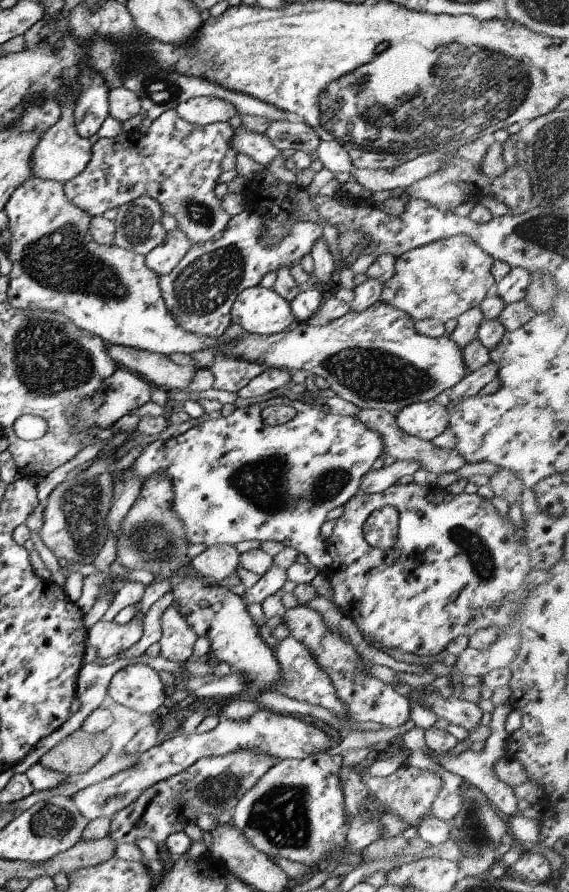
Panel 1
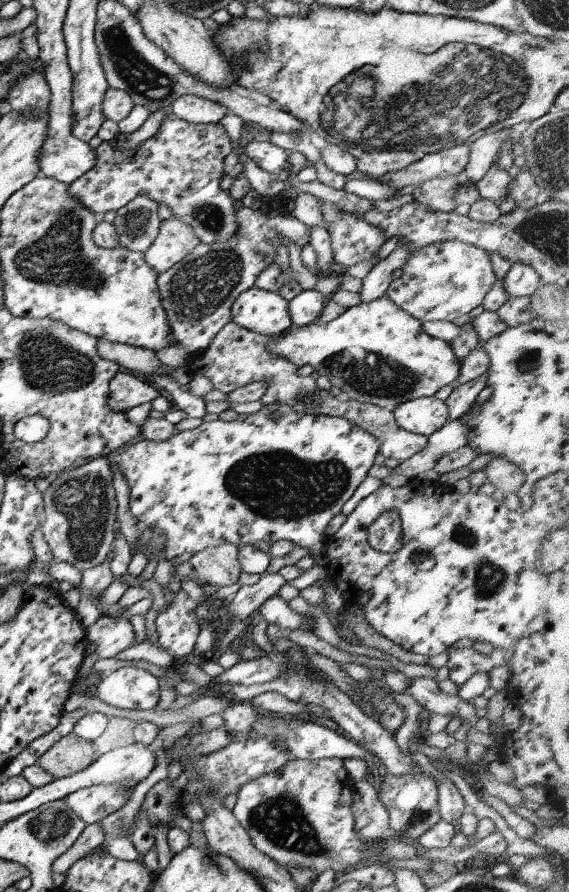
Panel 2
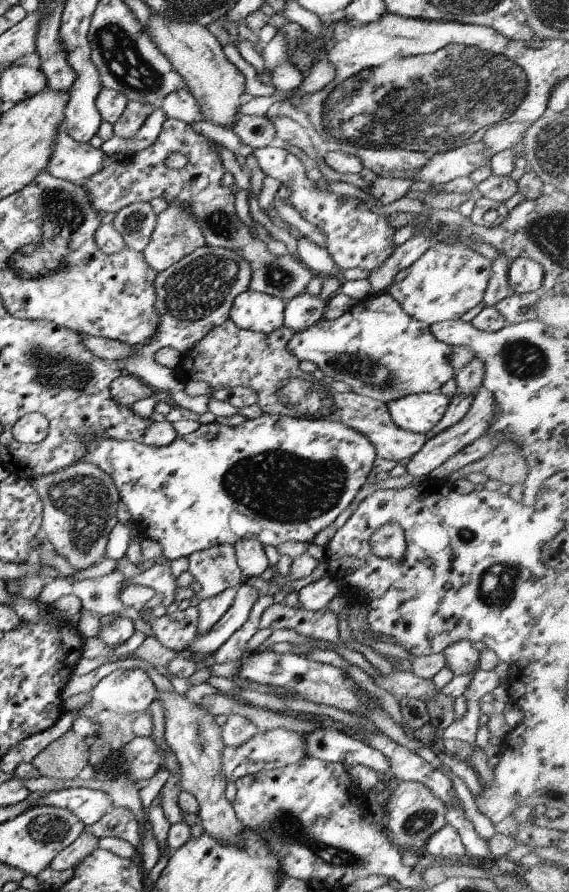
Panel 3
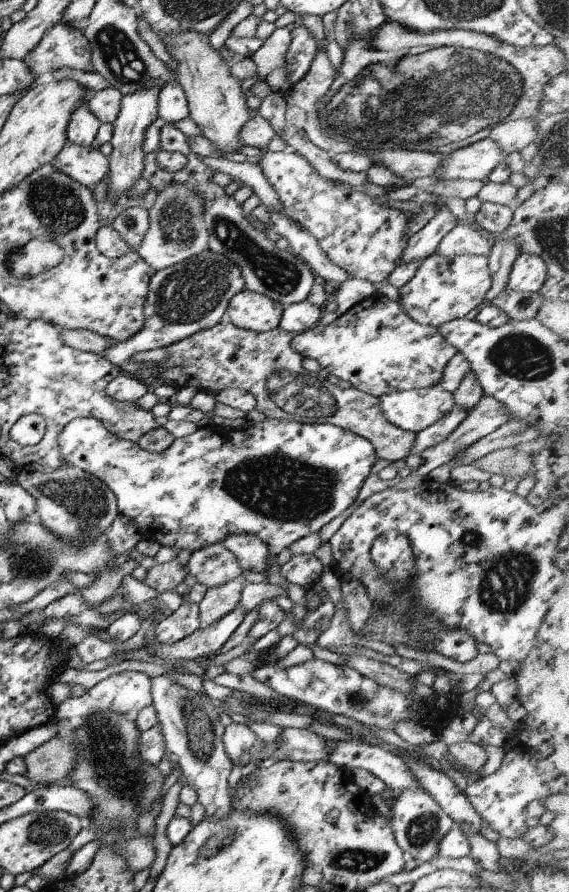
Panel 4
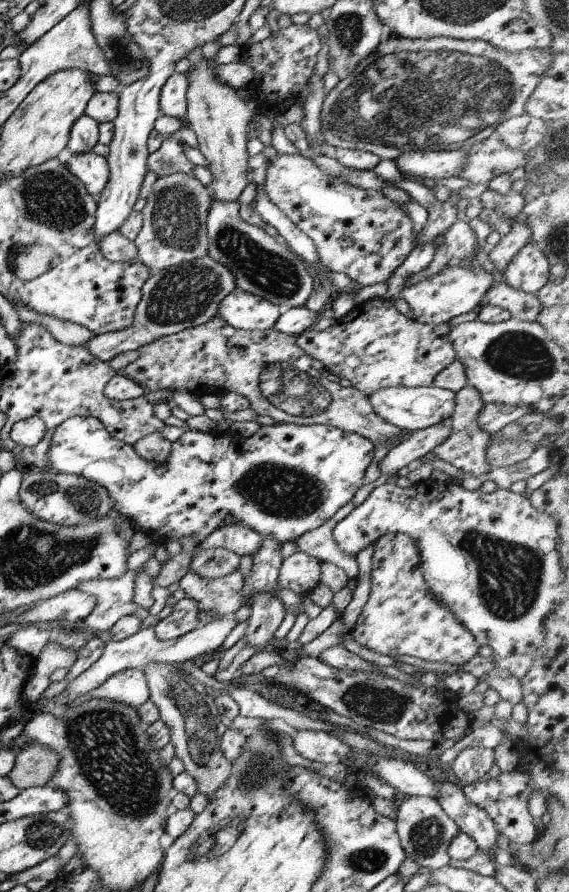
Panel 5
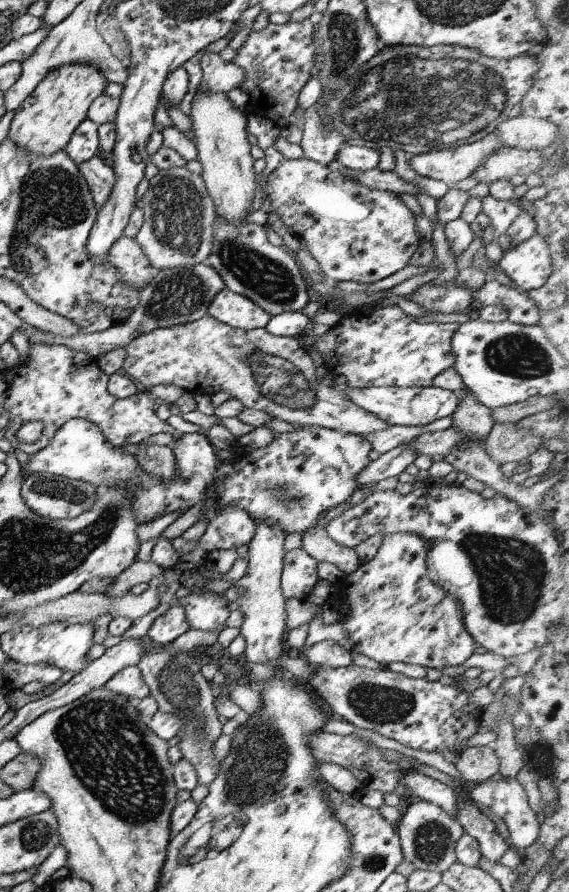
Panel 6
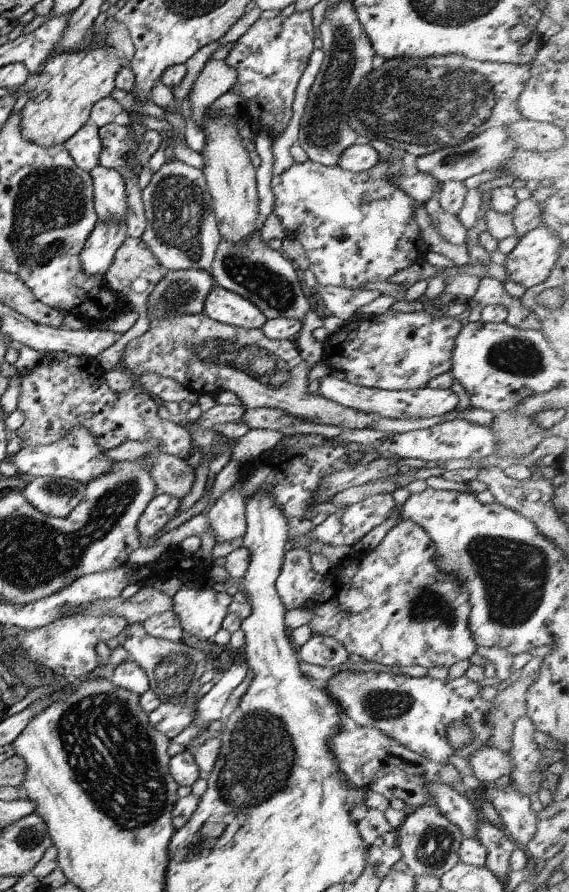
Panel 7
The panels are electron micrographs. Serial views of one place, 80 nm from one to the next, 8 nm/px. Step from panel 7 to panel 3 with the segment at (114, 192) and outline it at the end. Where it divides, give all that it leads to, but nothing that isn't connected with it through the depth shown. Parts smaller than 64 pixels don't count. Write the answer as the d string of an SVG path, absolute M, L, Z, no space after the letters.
M61 126L55 134L53 152L44 170L54 178L81 185L85 178L93 176L101 168L101 164L103 153L100 149L71 140Z

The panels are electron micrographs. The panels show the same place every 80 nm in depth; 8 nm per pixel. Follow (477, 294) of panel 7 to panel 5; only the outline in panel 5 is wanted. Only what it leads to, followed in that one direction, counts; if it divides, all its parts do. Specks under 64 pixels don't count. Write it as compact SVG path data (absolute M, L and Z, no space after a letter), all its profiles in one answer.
M493 282L485 293L484 304L509 310L515 318L527 316L525 320L539 320L541 305L534 293L511 288L505 282Z

